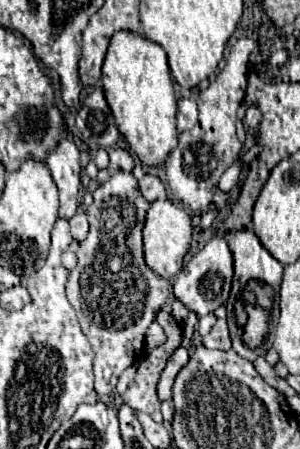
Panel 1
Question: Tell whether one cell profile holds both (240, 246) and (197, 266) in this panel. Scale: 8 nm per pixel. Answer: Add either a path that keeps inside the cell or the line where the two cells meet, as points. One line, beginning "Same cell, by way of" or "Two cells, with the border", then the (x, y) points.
Two cells, with the border (225, 305), (227, 298), (230, 296), (230, 291), (232, 290), (232, 279), (234, 274), (233, 253), (231, 252), (229, 245), (227, 244), (226, 237)

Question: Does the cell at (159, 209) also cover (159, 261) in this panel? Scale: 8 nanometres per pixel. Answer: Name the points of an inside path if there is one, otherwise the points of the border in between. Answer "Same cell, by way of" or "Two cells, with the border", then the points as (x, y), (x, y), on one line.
Same cell, by way of (157, 235)

